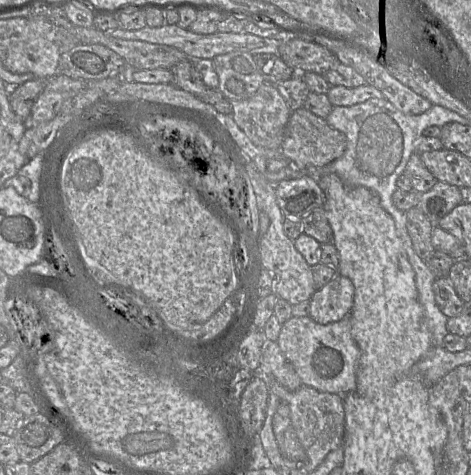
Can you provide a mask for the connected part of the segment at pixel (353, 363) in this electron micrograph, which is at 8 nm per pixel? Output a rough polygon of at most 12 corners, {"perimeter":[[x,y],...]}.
{"perimeter":[[349,315],[292,316],[276,342],[303,385],[356,388]]}

